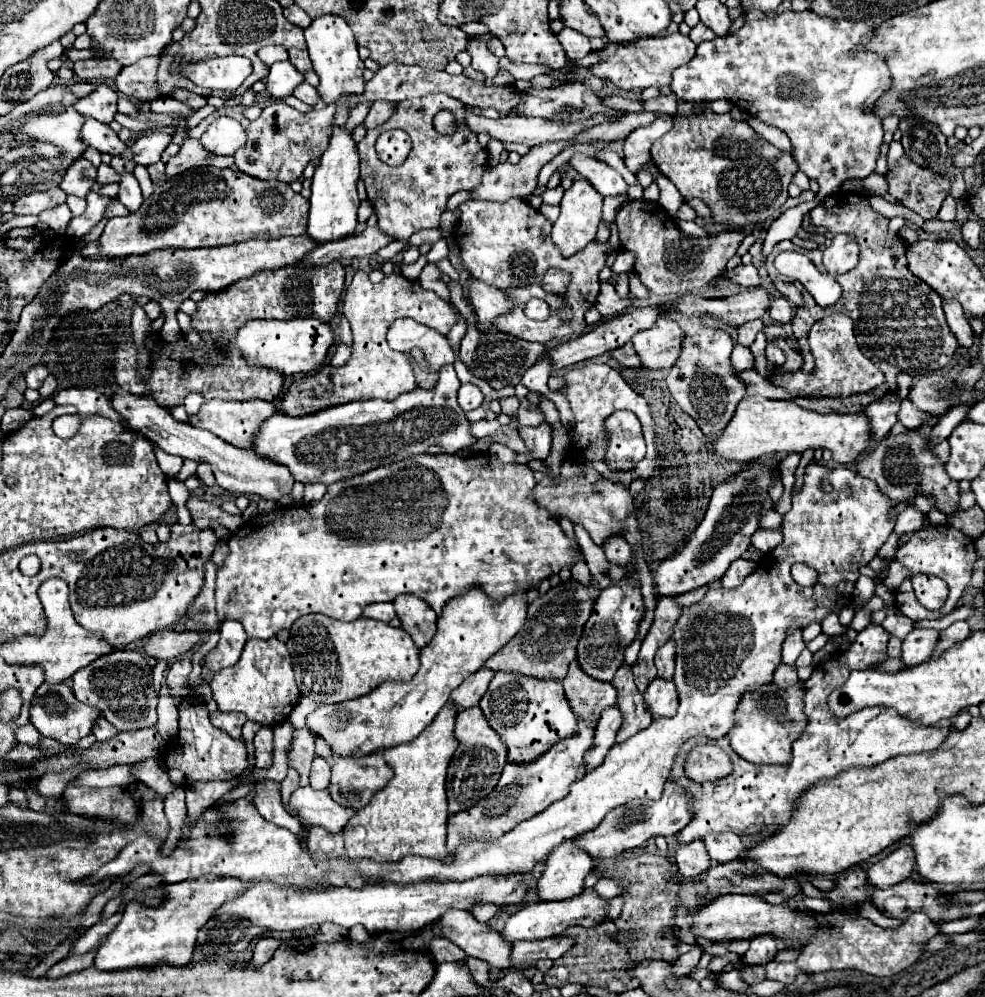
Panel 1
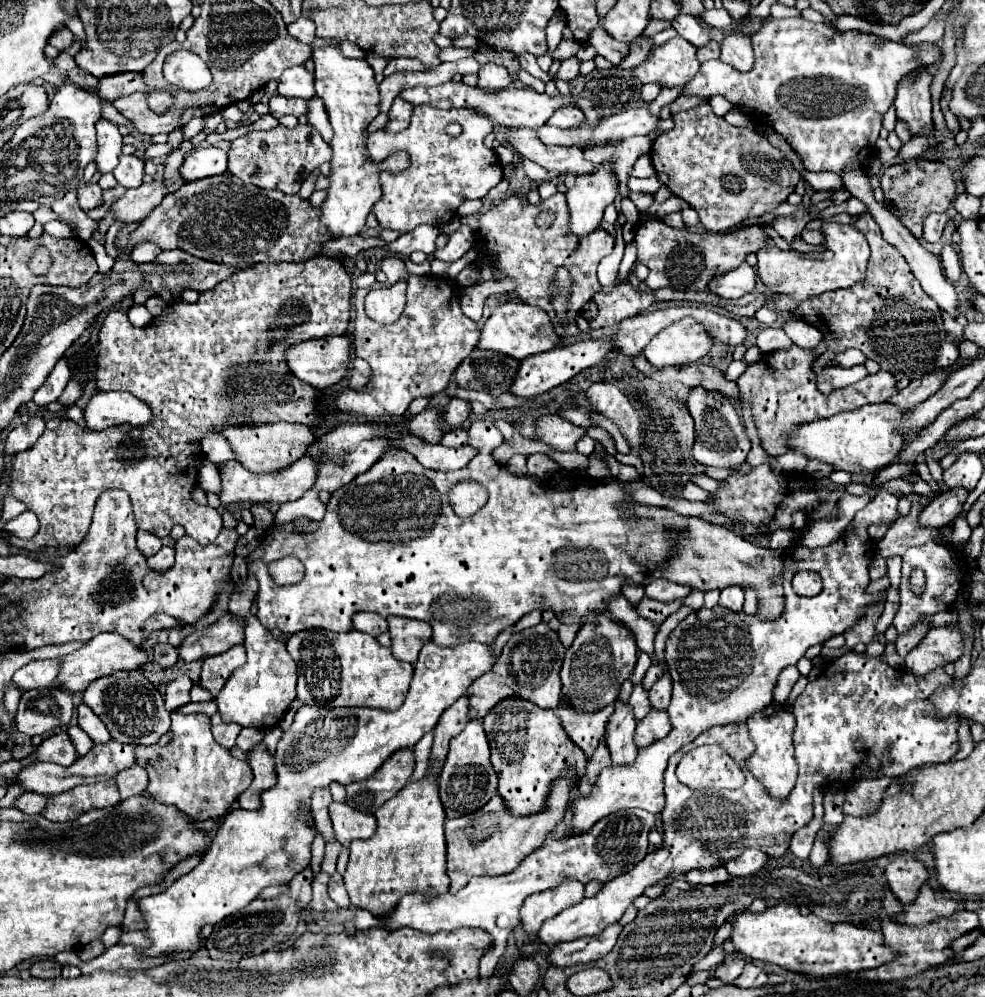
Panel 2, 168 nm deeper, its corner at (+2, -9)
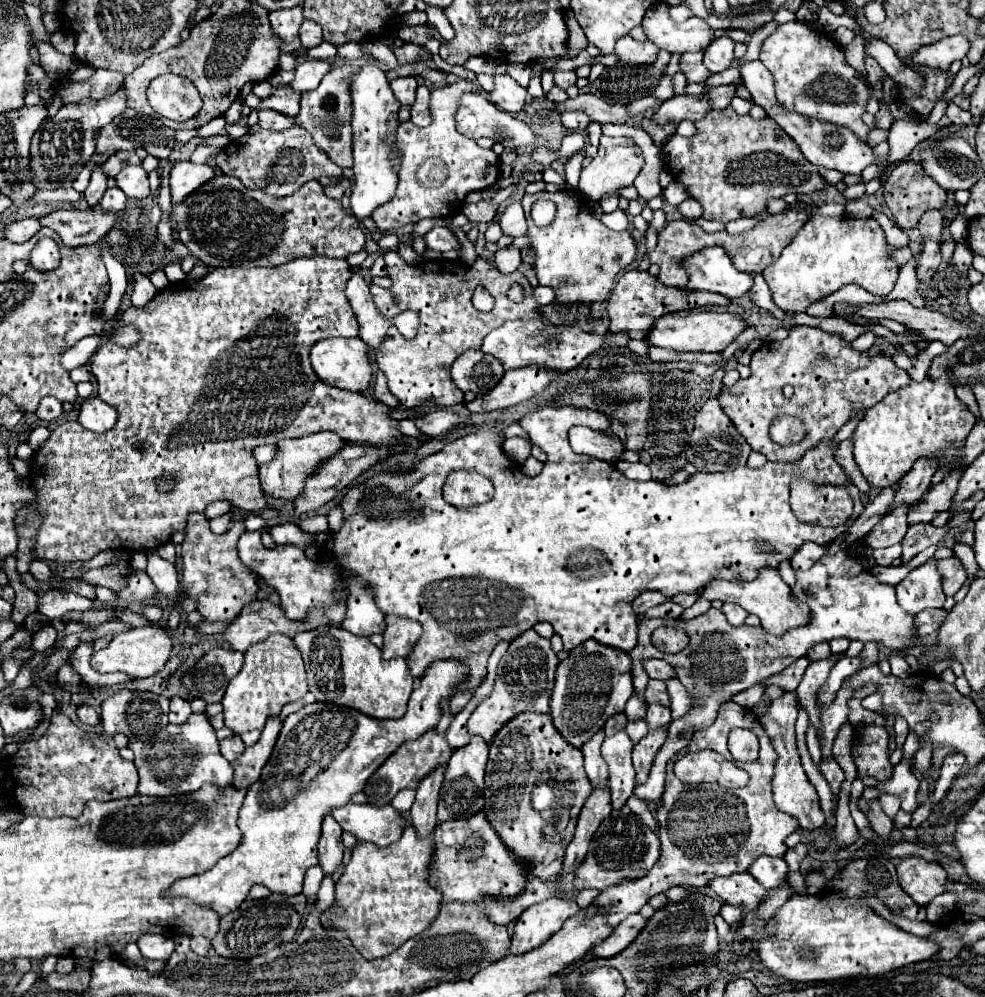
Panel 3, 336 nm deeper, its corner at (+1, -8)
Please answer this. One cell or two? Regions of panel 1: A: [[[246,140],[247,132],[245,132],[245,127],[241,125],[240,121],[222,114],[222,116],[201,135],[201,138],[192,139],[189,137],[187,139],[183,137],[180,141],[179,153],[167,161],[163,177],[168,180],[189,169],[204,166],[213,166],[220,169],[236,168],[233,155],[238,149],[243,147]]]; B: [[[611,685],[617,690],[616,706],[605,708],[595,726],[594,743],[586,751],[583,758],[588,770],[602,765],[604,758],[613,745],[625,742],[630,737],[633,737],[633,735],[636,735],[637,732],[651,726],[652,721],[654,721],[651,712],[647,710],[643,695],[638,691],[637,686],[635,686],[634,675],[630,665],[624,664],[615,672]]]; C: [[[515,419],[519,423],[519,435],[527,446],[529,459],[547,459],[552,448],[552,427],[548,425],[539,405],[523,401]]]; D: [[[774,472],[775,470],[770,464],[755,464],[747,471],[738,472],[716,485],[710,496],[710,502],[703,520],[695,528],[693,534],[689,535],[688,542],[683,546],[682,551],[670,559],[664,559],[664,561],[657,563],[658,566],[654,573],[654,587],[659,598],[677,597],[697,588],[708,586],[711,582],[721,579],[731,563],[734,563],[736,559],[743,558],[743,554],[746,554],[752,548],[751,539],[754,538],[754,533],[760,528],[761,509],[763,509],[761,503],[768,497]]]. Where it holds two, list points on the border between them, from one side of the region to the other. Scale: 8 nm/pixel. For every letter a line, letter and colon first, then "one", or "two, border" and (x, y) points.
A: two, border (198, 139), (209, 152), (220, 156), (232, 156)
B: two, border (615, 706), (621, 713), (620, 726), (615, 736), (616, 743)
C: two, border (547, 424), (539, 423), (534, 426), (520, 426)
D: one

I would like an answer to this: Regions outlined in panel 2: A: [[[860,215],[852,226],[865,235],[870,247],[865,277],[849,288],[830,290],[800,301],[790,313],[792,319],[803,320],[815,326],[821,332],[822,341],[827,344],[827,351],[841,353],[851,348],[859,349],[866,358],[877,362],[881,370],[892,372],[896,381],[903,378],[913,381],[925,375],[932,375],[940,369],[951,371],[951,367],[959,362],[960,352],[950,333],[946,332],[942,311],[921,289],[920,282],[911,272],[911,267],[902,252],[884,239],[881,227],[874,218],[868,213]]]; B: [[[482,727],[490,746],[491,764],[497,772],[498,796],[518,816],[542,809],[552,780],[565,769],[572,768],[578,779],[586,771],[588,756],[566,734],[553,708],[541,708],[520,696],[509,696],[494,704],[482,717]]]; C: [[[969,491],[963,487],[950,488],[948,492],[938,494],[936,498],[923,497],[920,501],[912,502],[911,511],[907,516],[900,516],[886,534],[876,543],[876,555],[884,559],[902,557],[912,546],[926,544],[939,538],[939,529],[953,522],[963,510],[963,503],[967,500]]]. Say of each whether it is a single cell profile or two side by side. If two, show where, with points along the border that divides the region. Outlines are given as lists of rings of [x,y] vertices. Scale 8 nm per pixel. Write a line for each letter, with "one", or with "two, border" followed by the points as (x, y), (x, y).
A: one
B: one
C: two, border (931, 498), (930, 502), (917, 514), (916, 521), (920, 526), (930, 526), (938, 530)

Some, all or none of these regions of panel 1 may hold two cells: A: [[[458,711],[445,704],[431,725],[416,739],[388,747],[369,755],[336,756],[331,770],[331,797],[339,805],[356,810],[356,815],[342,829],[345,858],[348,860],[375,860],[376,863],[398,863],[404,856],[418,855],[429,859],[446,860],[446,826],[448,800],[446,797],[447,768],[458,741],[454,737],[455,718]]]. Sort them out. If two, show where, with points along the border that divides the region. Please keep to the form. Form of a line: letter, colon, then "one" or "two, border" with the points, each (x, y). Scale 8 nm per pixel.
A: two, border (380, 751), (384, 760), (391, 768), (393, 775), (364, 806), (356, 810)

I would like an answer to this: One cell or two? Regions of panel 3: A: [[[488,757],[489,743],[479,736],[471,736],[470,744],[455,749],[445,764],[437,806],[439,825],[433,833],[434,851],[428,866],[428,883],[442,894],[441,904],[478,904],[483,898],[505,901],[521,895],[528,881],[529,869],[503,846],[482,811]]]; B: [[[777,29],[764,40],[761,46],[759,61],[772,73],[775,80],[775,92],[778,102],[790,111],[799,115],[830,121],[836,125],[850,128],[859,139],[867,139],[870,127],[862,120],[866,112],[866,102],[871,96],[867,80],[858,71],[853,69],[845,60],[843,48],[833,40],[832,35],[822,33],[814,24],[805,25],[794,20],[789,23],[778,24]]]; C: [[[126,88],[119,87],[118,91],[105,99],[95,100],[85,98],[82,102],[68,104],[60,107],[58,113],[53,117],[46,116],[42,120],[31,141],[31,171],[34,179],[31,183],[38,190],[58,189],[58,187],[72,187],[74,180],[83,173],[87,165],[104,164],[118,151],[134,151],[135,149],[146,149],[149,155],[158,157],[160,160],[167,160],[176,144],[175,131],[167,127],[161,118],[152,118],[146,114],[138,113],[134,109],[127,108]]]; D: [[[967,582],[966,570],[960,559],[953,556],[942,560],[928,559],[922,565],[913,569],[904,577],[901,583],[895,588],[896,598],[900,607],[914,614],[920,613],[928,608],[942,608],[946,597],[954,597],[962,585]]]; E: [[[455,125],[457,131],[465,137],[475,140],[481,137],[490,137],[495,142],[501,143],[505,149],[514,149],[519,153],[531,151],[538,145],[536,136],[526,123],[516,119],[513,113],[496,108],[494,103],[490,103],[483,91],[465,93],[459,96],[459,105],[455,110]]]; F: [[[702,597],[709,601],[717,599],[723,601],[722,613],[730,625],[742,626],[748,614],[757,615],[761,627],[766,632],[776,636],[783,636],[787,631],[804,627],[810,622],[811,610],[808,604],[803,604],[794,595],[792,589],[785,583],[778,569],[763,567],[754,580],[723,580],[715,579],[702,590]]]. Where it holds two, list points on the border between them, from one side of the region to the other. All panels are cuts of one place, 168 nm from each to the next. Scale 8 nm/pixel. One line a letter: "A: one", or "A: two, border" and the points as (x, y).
A: two, border (481, 811), (479, 810), (467, 818), (450, 819), (439, 823)
B: one
C: two, border (127, 108), (95, 133), (94, 149), (89, 159), (90, 164)
D: two, border (937, 560), (936, 569), (941, 579), (942, 592), (945, 597)
E: one
F: two, border (724, 604), (726, 602), (734, 602), (748, 613)

